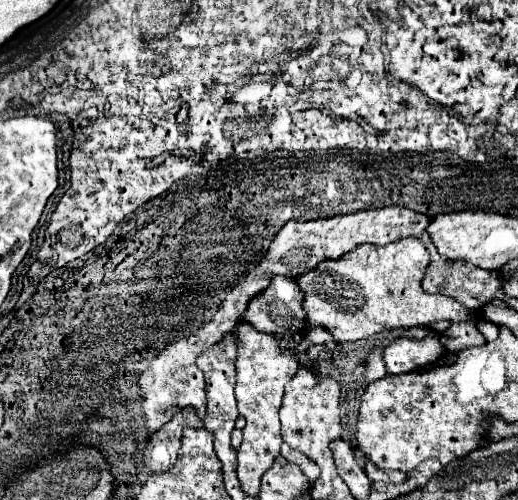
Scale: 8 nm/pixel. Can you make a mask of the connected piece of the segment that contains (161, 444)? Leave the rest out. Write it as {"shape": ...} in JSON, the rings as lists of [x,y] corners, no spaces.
{"shape":[[[185,408],[173,416],[169,424],[157,430],[149,440],[149,450],[145,450],[145,466],[151,472],[161,472],[171,468],[175,462],[175,452],[181,446],[181,434],[185,426],[203,426],[203,420],[197,416],[193,408]]]}

